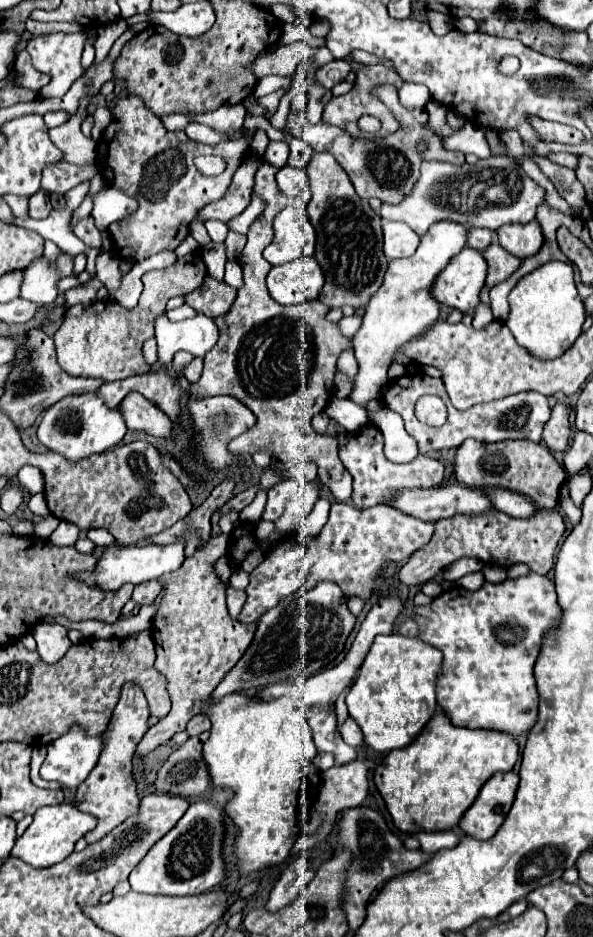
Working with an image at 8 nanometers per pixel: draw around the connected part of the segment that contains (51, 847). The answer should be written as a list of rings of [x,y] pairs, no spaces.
[[[56,804],[48,808],[40,808],[34,814],[32,824],[26,828],[26,832],[16,840],[12,848],[12,856],[20,858],[22,862],[30,864],[32,868],[48,868],[52,864],[62,862],[66,856],[72,854],[74,844],[96,826],[96,818],[90,814],[80,812],[74,804]]]

